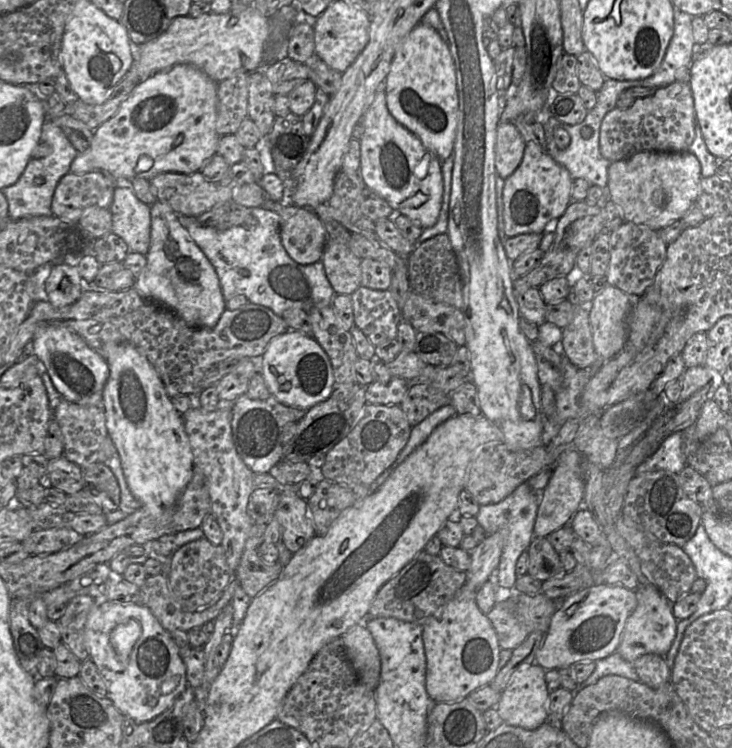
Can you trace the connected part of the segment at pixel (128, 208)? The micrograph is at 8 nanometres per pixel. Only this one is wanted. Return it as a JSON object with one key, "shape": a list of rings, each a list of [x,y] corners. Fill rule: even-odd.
{"shape":[[[116,187],[113,202],[109,207],[112,214],[111,232],[119,236],[128,246],[130,252],[147,255],[150,247],[151,212],[150,205],[140,201],[132,188]]]}

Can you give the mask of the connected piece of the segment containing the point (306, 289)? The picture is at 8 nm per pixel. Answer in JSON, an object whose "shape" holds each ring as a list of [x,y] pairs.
{"shape":[[[260,207],[251,208],[250,213],[257,220],[255,228],[246,229],[240,225],[226,230],[202,226],[196,217],[178,215],[182,226],[214,267],[224,300],[243,295],[248,302],[267,307],[280,317],[291,308],[308,312],[314,307],[331,305],[337,294],[327,279],[321,260],[309,265],[298,264],[282,245],[279,215]]]}

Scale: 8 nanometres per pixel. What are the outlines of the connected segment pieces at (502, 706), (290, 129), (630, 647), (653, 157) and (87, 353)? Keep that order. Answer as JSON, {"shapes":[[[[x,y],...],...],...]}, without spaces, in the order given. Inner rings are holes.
{"shapes":[[[[532,663],[517,670],[501,693],[497,711],[503,722],[534,730],[546,722],[549,714],[549,690],[542,666]]],[[[294,113],[275,118],[269,133],[270,151],[277,170],[293,171],[308,147],[302,118]]],[[[640,585],[635,591],[637,606],[626,621],[616,651],[629,663],[648,653],[665,656],[676,636],[678,622],[672,613],[672,605],[656,587],[653,585]]],[[[642,151],[610,162],[607,188],[625,221],[660,231],[696,205],[701,179],[700,162],[692,153]]],[[[57,324],[39,326],[30,342],[30,349],[27,350],[27,354],[32,353],[44,364],[46,373],[64,399],[82,405],[102,405],[109,366],[106,360],[73,330]]]]}

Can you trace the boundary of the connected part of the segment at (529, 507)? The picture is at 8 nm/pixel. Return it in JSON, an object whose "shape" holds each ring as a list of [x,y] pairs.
{"shape":[[[528,482],[519,485],[509,496],[497,504],[480,505],[475,516],[478,524],[489,534],[500,533],[504,538],[504,549],[495,571],[500,588],[514,588],[517,579],[515,567],[519,556],[527,551],[534,534],[534,524],[539,508],[540,493],[533,491]]]}

